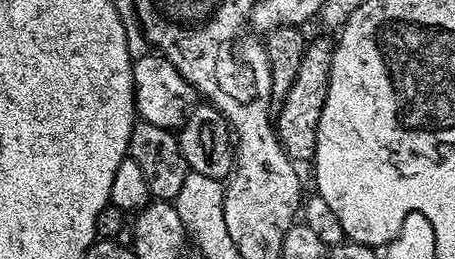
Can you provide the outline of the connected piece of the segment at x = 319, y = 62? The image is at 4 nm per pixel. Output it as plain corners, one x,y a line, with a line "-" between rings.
316,39
307,44
298,68
297,79
289,93
279,104
274,115
276,138
282,149
293,161
311,160
316,154
316,130
322,117
322,105
326,105
326,93
330,85
330,65
332,64
333,40

